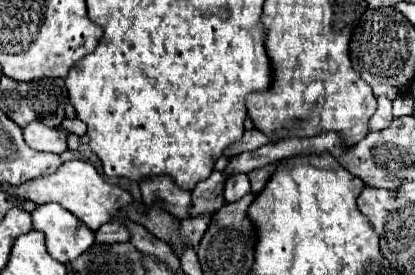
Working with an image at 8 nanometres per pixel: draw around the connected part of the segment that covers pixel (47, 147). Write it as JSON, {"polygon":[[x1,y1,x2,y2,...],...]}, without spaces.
{"polygon":[[30,123,24,127,24,139,34,151,46,151,46,153,64,153,68,149,68,133,62,129,46,127,44,123]]}

